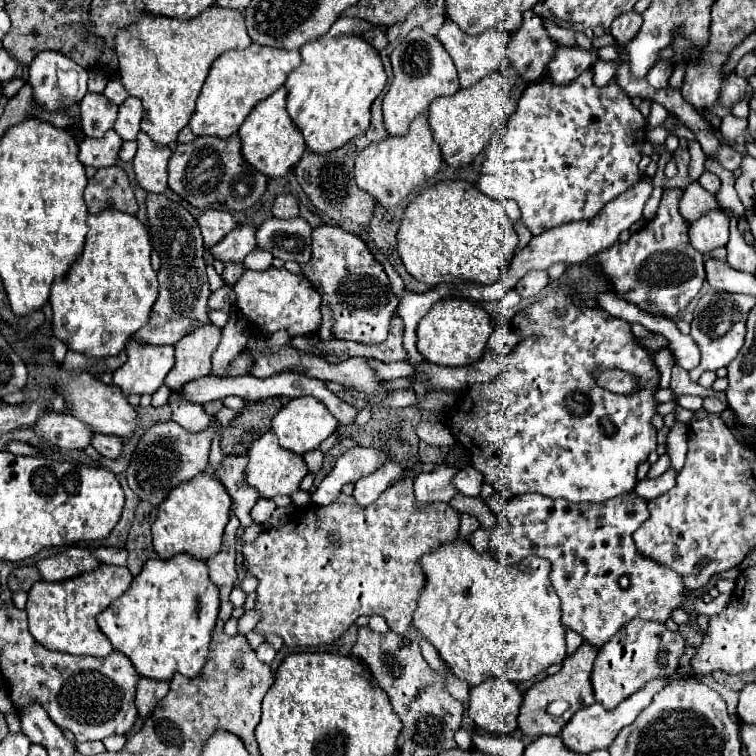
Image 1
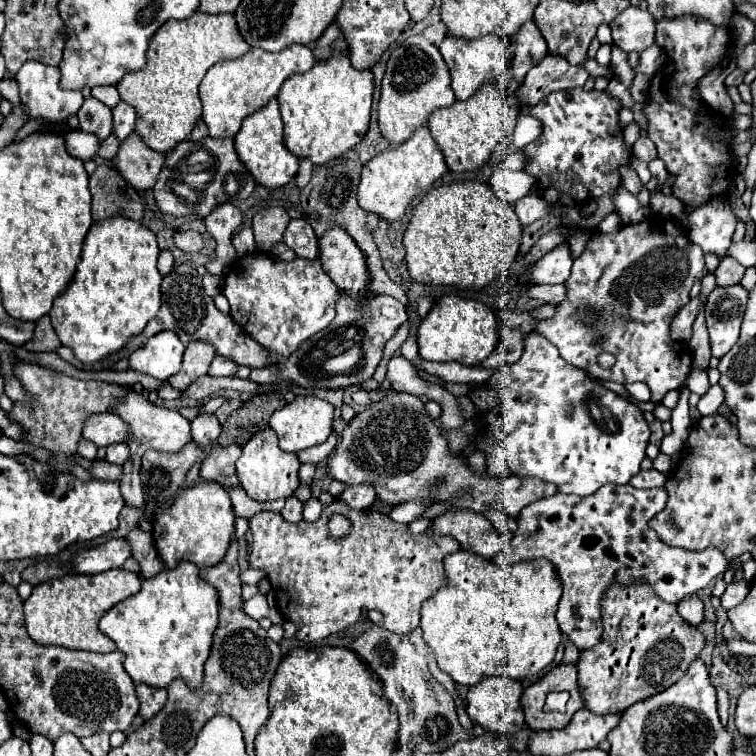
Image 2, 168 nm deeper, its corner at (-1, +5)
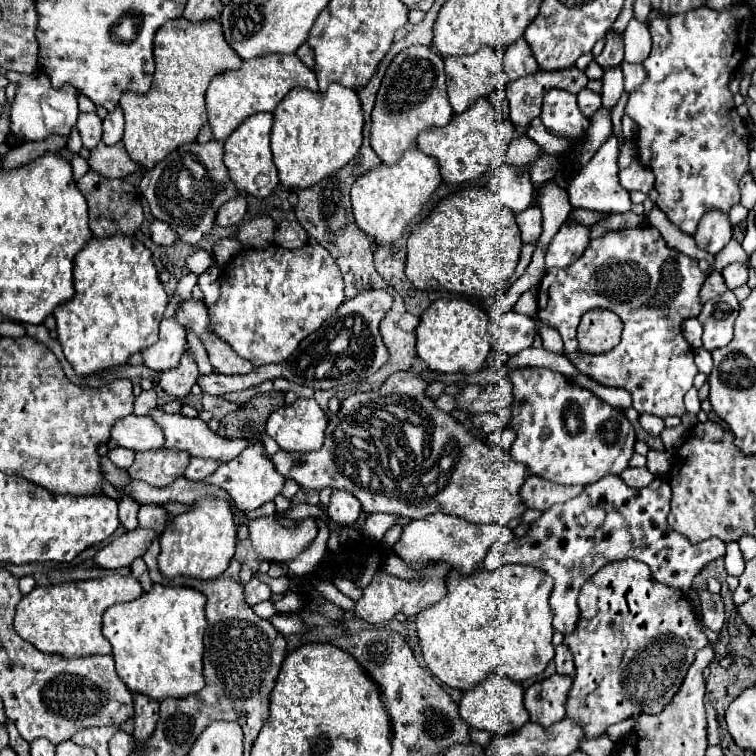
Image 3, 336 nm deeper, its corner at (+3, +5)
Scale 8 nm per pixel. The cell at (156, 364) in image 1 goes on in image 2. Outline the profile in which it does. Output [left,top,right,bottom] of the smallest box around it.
[131,332,185,380]

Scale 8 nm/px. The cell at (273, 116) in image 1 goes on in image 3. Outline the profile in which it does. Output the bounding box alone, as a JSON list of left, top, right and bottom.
[225,112,279,198]

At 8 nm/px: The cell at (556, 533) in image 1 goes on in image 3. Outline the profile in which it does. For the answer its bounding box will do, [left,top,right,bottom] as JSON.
[485,476,725,636]

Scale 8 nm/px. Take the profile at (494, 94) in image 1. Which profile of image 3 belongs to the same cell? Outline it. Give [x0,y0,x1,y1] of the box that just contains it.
[417,98,517,187]

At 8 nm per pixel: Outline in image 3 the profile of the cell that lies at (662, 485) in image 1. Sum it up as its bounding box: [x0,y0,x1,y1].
[621,468,655,488]

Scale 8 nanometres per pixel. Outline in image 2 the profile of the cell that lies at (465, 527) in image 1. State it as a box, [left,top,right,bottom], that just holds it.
[427,510,505,560]

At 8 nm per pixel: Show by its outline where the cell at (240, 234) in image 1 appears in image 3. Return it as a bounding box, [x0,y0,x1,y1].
[151,220,177,246]

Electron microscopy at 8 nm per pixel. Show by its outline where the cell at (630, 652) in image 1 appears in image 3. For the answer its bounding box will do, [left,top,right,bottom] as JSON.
[563,560,709,738]

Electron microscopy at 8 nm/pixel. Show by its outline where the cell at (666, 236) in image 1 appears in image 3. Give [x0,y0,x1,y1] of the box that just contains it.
[539,226,705,416]

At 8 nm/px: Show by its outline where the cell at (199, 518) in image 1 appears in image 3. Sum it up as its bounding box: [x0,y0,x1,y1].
[159,498,237,578]

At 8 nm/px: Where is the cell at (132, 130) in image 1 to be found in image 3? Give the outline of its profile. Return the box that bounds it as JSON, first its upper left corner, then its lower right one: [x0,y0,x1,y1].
[103,106,125,146]

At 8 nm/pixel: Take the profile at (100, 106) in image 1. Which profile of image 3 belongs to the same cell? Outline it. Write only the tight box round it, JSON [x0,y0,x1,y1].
[77,112,103,148]

